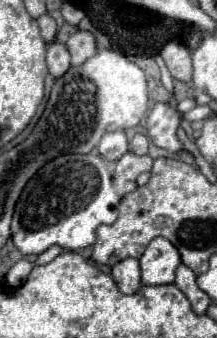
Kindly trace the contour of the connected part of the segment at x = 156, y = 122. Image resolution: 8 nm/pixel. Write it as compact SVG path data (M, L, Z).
M155 104L147 116L147 132L155 146L167 152L183 152L183 144L177 138L177 128L181 126L181 116L169 104Z

